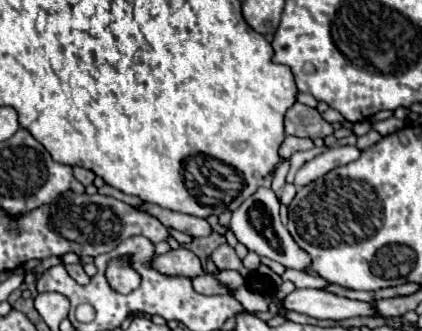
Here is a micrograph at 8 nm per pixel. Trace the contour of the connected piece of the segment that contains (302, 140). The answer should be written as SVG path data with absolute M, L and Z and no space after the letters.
M286 137L284 143L280 145L280 157L290 157L292 153L296 151L306 151L306 149L312 149L314 147L314 141L308 139L308 137Z

